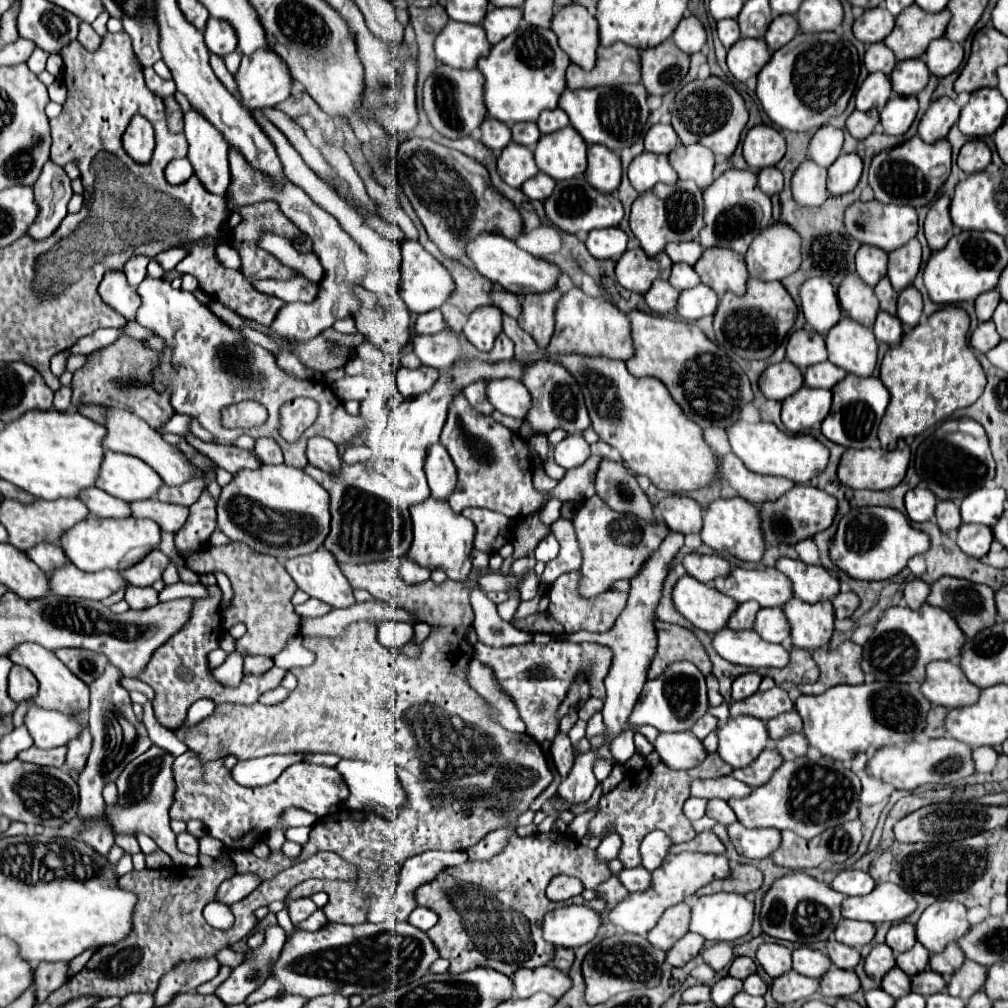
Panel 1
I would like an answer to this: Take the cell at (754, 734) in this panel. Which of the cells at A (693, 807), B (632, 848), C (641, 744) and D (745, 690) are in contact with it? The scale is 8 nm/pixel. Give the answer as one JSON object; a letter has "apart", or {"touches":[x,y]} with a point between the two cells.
{"A":"apart","B":{"touches":[724,760]},"C":"apart","D":"apart"}

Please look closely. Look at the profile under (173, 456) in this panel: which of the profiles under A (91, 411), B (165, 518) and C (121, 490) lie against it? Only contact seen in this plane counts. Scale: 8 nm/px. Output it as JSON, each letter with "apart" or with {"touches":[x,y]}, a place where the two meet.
{"A":{"touches":[103,415]},"B":"apart","C":{"touches":[140,459]}}

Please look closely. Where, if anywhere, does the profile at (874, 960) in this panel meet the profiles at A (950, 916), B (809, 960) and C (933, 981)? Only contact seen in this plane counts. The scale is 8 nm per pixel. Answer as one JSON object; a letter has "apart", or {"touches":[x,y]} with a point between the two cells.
{"A":"apart","B":"apart","C":"apart"}

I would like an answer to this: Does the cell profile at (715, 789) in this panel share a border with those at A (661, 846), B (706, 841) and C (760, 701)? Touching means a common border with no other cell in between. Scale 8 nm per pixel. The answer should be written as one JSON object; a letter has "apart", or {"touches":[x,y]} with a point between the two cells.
{"A":"apart","B":"apart","C":"apart"}

